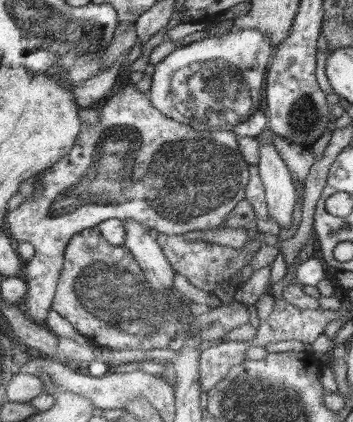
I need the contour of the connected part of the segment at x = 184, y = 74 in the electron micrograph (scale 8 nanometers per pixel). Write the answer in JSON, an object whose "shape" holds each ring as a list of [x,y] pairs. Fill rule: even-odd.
{"shape":[[[246,28],[230,30],[223,35],[210,35],[186,46],[179,46],[154,66],[151,89],[147,94],[157,110],[163,111],[177,122],[188,123],[197,130],[231,129],[239,138],[257,137],[265,128],[269,129],[263,105],[268,64],[273,54],[271,40],[264,31]]]}

